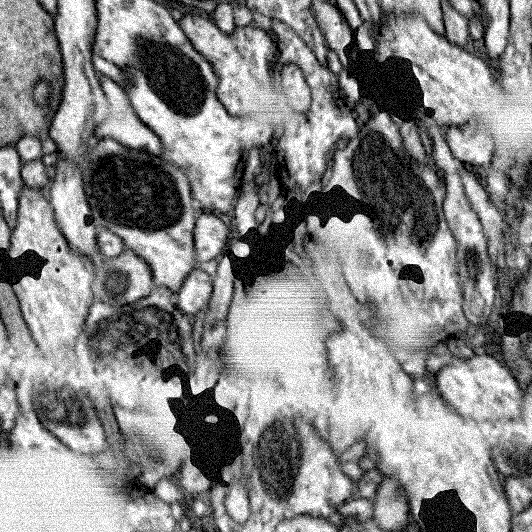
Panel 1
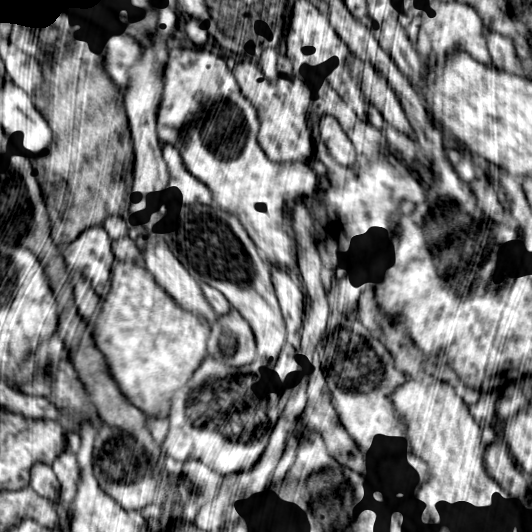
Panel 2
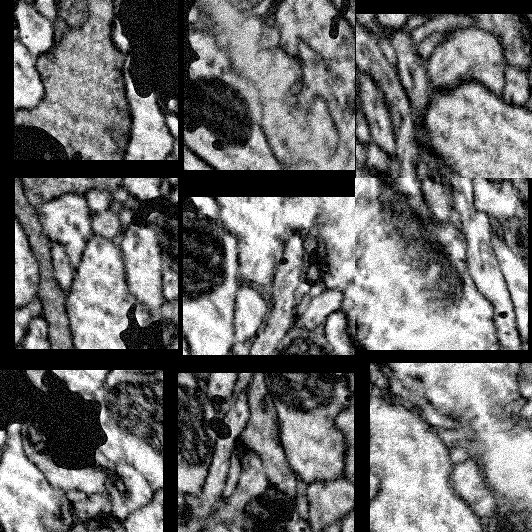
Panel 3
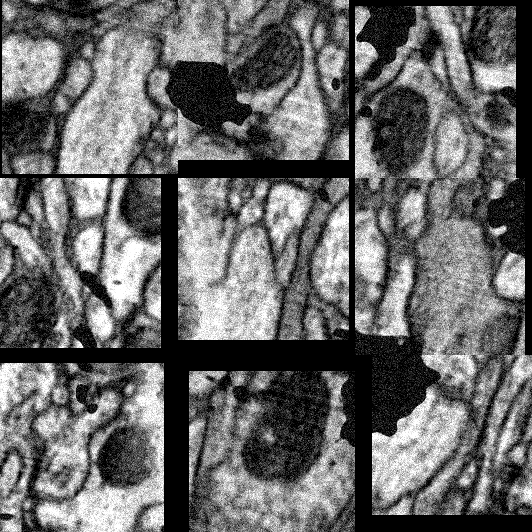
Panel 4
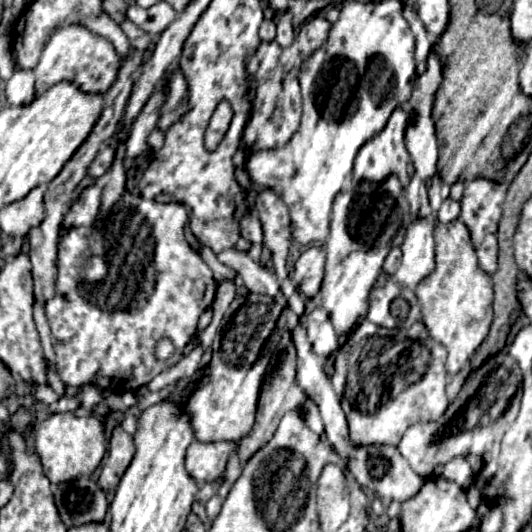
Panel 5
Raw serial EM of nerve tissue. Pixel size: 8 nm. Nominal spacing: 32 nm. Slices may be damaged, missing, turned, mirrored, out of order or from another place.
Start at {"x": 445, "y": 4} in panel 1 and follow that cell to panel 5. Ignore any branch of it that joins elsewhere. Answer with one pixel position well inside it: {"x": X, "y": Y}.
{"x": 19, "y": 89}

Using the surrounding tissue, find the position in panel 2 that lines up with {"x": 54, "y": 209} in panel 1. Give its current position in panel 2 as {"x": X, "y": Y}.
{"x": 151, "y": 273}

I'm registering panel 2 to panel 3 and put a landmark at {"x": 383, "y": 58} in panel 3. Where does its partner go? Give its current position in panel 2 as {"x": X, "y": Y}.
{"x": 379, "y": 50}

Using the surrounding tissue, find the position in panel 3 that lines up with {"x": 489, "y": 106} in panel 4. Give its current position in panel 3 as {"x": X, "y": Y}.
{"x": 189, "y": 509}

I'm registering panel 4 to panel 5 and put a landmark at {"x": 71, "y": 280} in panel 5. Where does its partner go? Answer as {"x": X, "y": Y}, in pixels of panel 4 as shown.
{"x": 241, "y": 446}

